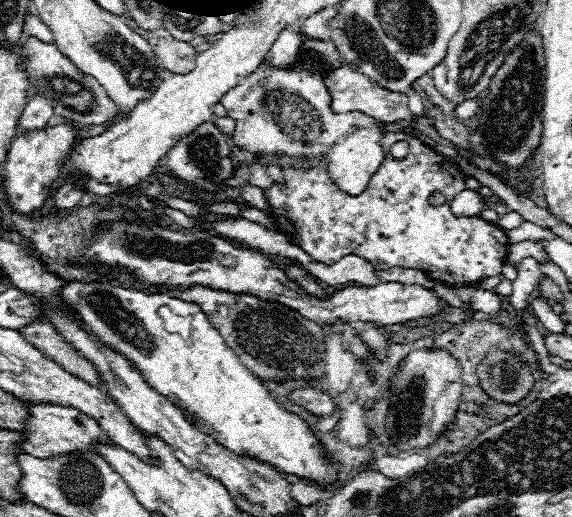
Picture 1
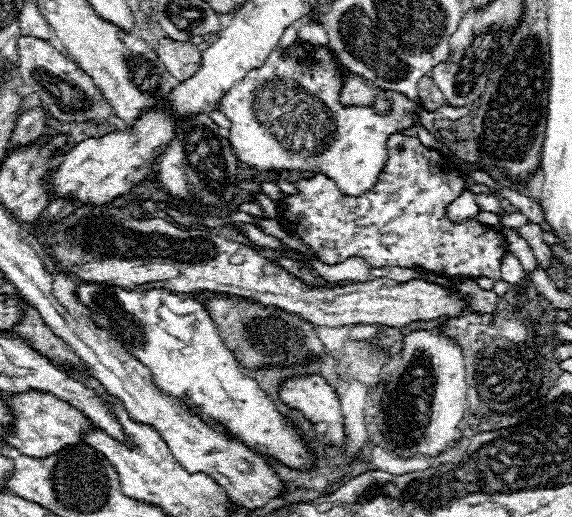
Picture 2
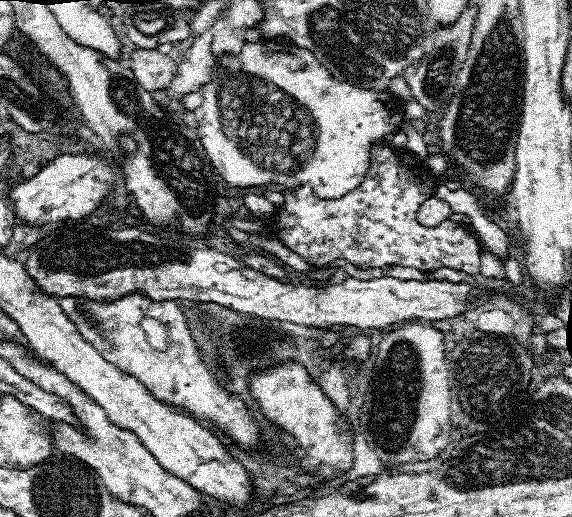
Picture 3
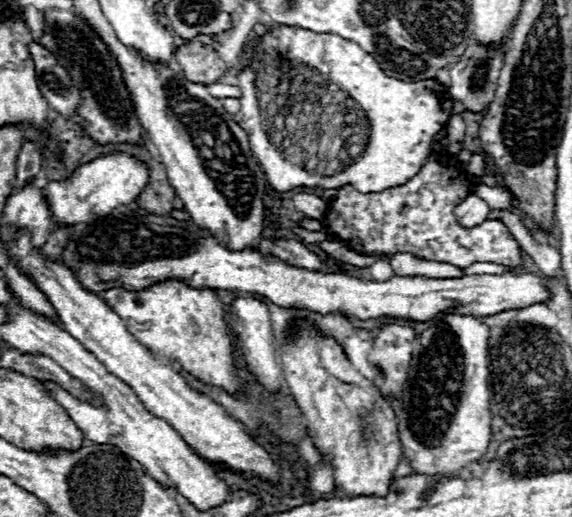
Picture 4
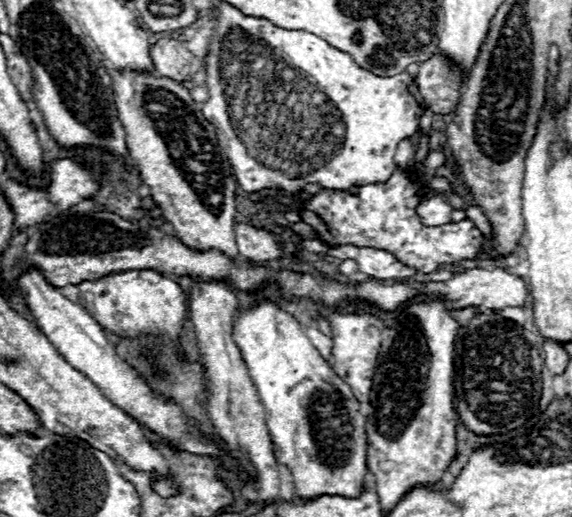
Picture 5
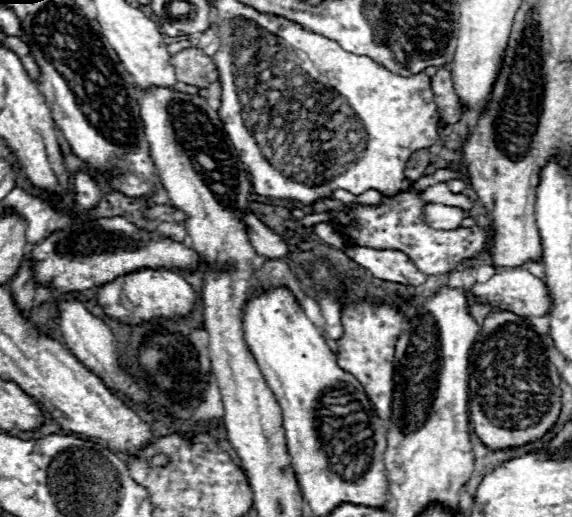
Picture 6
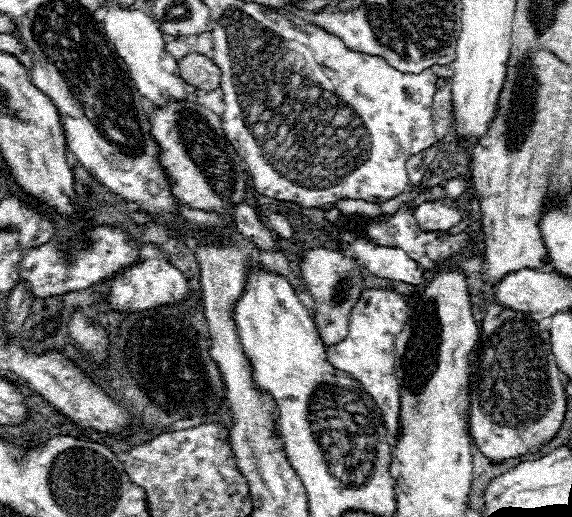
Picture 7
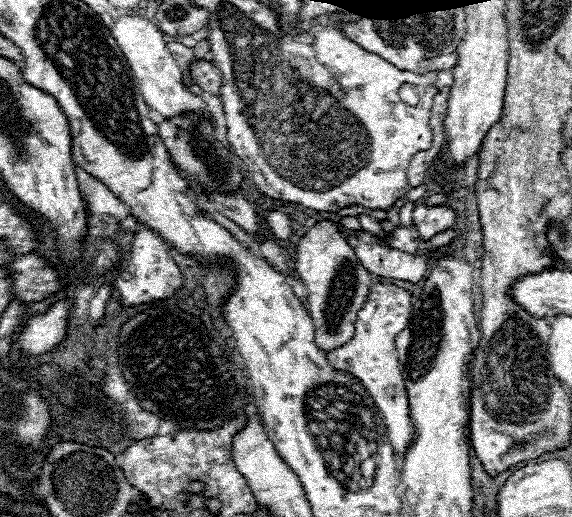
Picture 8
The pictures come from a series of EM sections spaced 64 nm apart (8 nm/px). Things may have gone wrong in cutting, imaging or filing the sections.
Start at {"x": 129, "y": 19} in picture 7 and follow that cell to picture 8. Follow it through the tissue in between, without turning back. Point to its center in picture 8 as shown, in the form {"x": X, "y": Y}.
{"x": 161, "y": 82}

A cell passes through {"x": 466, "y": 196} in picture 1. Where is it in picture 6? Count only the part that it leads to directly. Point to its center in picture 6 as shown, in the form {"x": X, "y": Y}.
{"x": 439, "y": 216}

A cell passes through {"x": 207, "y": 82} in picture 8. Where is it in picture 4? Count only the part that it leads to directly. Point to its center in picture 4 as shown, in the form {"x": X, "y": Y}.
{"x": 200, "y": 64}

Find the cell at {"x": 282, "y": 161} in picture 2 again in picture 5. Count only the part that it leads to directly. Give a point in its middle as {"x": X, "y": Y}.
{"x": 290, "y": 112}

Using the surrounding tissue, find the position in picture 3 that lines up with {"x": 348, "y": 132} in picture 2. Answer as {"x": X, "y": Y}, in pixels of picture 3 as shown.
{"x": 321, "y": 136}

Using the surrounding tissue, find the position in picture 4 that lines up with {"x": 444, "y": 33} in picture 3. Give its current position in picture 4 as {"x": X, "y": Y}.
{"x": 489, "y": 31}

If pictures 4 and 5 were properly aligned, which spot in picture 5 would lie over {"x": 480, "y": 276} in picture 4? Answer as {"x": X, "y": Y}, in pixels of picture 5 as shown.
{"x": 446, "y": 274}

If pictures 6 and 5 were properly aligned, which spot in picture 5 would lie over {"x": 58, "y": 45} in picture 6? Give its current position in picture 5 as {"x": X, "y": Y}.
{"x": 42, "y": 41}

